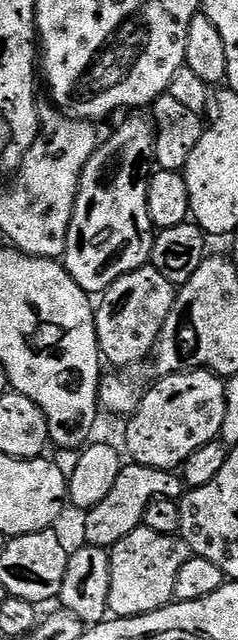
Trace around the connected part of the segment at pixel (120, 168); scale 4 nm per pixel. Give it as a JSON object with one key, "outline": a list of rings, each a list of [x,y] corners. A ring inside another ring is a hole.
{"outline":[[[142,114],[132,115],[135,116],[125,120],[104,143],[102,140],[96,146],[95,152],[89,157],[89,161],[83,166],[83,172],[79,175],[75,208],[67,234],[65,266],[73,281],[77,281],[77,285],[81,285],[81,289],[88,293],[107,291],[121,277],[148,266],[151,262],[156,232],[151,226],[149,217],[147,181],[153,174],[155,129],[146,118],[143,120],[139,116]]]}

